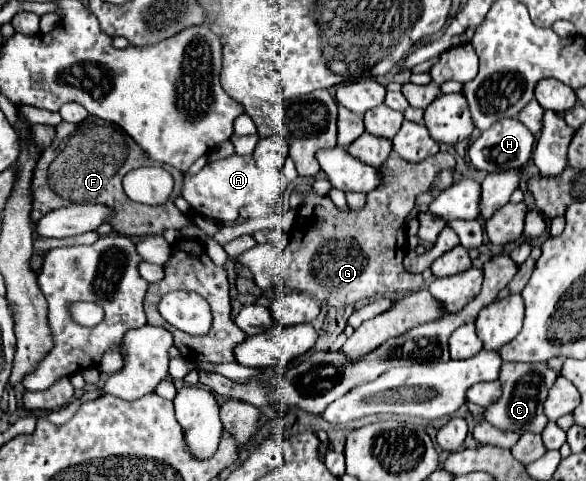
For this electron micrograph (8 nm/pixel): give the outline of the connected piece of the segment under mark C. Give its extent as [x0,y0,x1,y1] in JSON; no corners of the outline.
[477,363,557,433]

